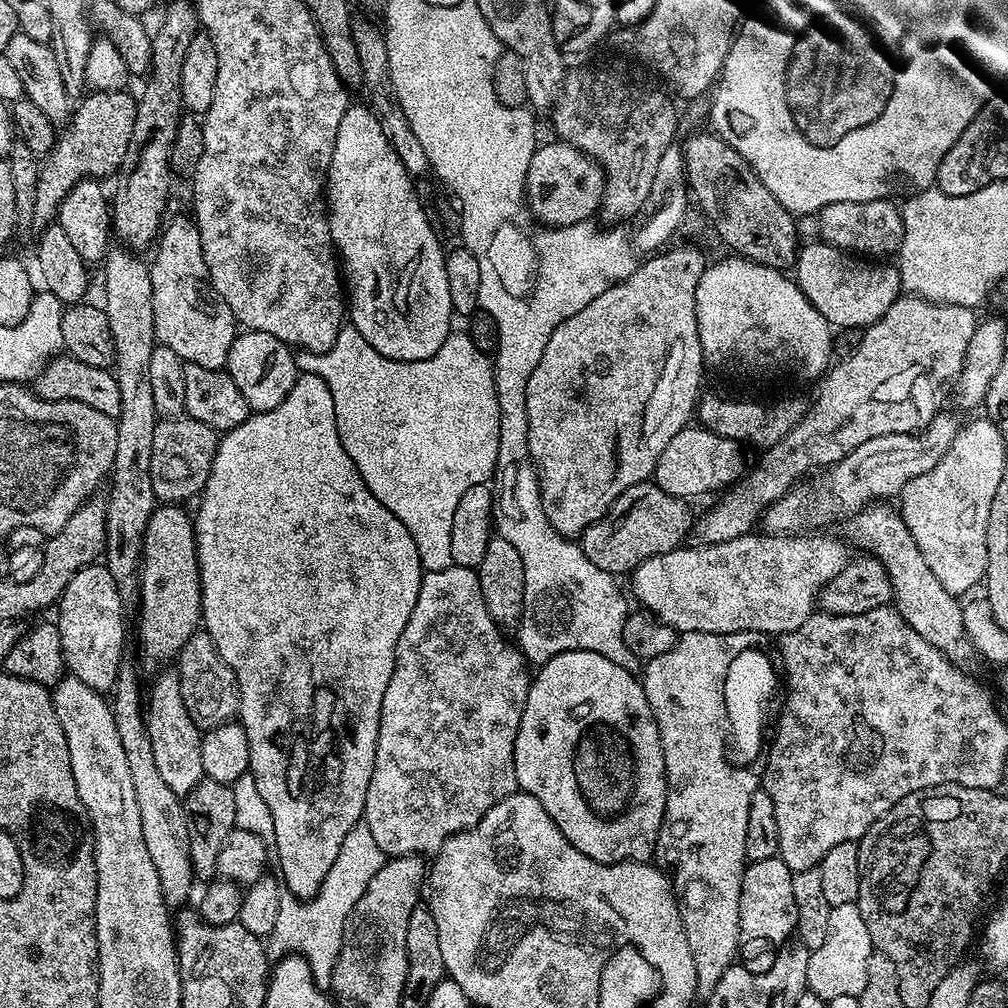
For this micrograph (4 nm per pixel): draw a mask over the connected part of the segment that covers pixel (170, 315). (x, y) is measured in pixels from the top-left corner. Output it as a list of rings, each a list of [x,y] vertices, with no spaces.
[[[176,216],[171,220],[172,217],[163,225],[158,237],[158,247],[155,249],[155,252],[157,251],[156,261],[153,259],[150,264],[156,339],[163,347],[174,350],[174,354],[178,354],[181,360],[187,363],[223,369],[228,363],[230,346],[236,341],[238,335],[236,315],[232,313],[230,306],[226,306],[224,300],[209,295],[208,271],[206,270],[195,219],[188,217],[187,220],[184,216]]]

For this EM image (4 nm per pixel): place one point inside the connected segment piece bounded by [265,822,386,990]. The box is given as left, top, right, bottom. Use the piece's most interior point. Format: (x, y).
(314, 929)

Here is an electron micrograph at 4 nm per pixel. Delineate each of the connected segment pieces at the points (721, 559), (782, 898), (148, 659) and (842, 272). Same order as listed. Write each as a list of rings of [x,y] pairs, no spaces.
[[[749,534],[739,536],[730,542],[718,542],[717,544],[705,544],[703,546],[681,546],[673,552],[658,554],[646,562],[642,562],[630,573],[632,580],[632,592],[641,609],[652,612],[664,624],[675,628],[677,633],[705,632],[706,634],[734,634],[735,632],[763,632],[769,637],[779,638],[790,630],[798,630],[806,618],[810,618],[817,611],[820,591],[848,565],[850,559],[849,545],[843,539],[835,540],[832,536],[812,536],[816,534],[797,534],[795,536],[773,536],[771,534]]]
[[[779,855],[753,860],[744,869],[742,894],[738,902],[738,956],[751,972],[770,970],[776,953],[793,939],[798,922],[798,902],[794,902],[792,873]]]
[[[164,504],[152,509],[144,535],[144,558],[140,561],[140,621],[136,624],[136,636],[140,639],[140,656],[148,664],[164,666],[167,660],[175,661],[182,646],[201,627],[200,614],[200,567],[196,553],[196,525],[193,517],[184,513],[183,507]]]
[[[823,242],[806,243],[799,249],[794,265],[796,285],[806,298],[837,329],[867,328],[875,324],[890,310],[890,306],[902,294],[900,270],[892,262],[873,262],[857,258]]]

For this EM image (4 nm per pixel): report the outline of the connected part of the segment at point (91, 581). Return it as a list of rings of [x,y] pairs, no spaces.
[[[97,562],[78,570],[60,595],[58,627],[67,671],[86,686],[101,694],[111,693],[124,652],[124,612],[126,605],[120,600],[118,586],[103,563]]]

